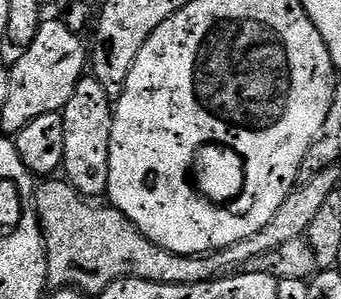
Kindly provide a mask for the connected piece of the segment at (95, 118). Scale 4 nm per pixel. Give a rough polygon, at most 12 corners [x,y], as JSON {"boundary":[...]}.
{"boundary":[[91,74],[61,109],[64,179],[109,190],[113,104]]}

